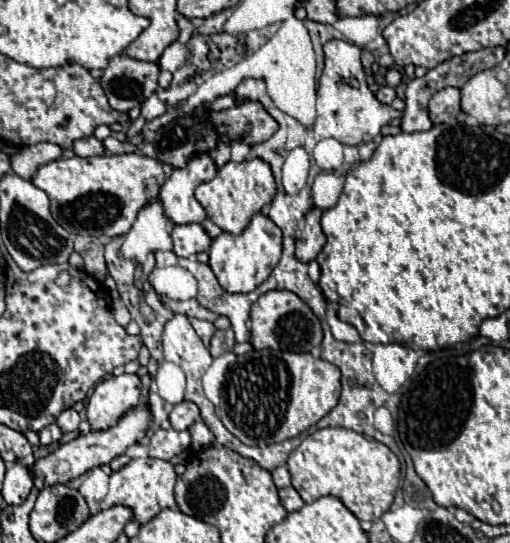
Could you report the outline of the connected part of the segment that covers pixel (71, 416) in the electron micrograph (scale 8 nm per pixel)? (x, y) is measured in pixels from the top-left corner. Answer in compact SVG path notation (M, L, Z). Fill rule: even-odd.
M65 409L65 411L57 417L57 425L61 427L63 433L67 433L67 431L77 431L79 423L81 423L81 417L79 417L79 413L77 413L75 409Z

